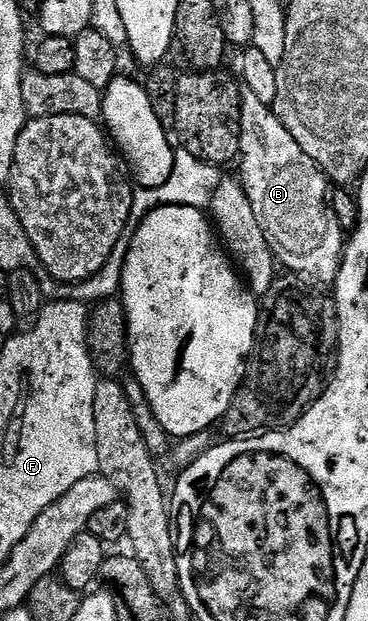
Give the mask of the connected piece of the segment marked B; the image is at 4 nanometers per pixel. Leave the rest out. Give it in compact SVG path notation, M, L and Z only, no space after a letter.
M243 92L242 114L242 174L240 180L246 188L248 203L252 203L252 211L256 215L256 223L264 231L264 239L268 239L271 251L275 258L287 265L289 272L301 275L303 278L315 277L318 281L333 283L338 277L338 268L342 265L342 250L344 248L344 233L342 225L338 222L338 213L330 206L326 198L326 185L328 178L322 169L310 156L296 143L294 136L284 127L271 106L265 105L250 92Z

